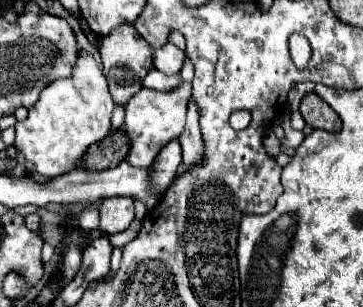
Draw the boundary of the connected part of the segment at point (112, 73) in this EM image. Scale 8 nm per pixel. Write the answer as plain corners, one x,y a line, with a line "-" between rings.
119,26
109,36
101,38
99,54
103,62
103,74
109,82
109,90
111,90
115,104
127,104
127,100
141,90
141,80
153,68
153,48
149,46
149,42
145,42
141,34
137,34
135,28

